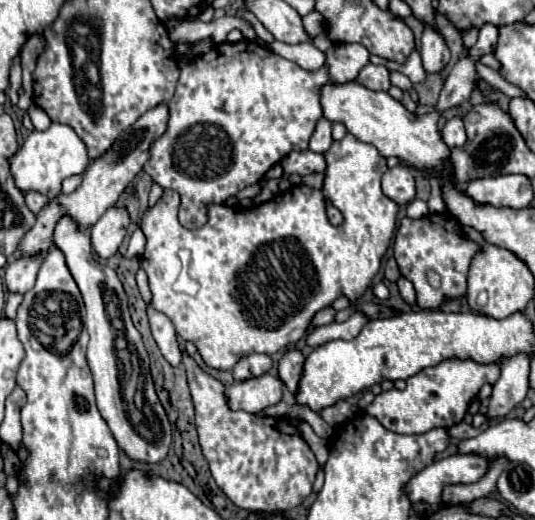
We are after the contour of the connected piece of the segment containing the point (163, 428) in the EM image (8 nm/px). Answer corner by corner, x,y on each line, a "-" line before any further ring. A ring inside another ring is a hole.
62,215
58,219
54,231
54,245
62,251
66,265
86,303
84,325
90,333
88,365
94,375
98,411
108,423
114,439
118,441
118,447
124,449
130,459
158,463
168,453
172,429
154,393
154,383
148,369
148,351
144,349
140,333
132,325
128,299
122,289
122,283
108,265
100,265
94,259
90,235
80,231
78,223
70,215

